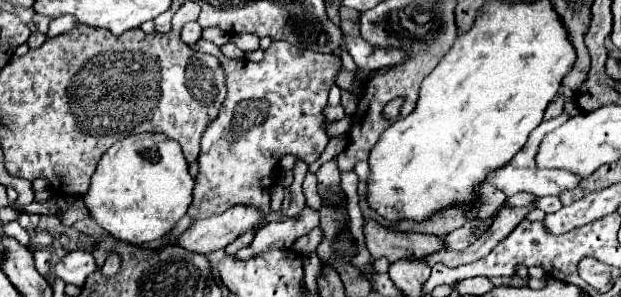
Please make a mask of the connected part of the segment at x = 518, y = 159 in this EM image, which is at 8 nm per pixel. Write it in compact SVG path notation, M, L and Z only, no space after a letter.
M561 114L561 116L553 118L553 120L543 122L539 128L535 128L535 130L529 134L529 140L527 140L527 144L523 146L523 150L519 150L517 156L515 156L507 166L497 168L495 172L491 172L487 180L493 182L499 190L503 190L507 196L513 196L513 194L517 194L517 192L529 192L529 194L541 198L541 196L557 196L557 194L561 194L563 190L575 188L575 186L581 182L575 174L569 174L569 172L565 172L565 170L539 170L539 168L535 166L535 154L537 154L537 146L539 146L539 142L541 142L541 138L543 138L547 132L551 132L553 128L561 126L567 118L569 118L567 114Z

